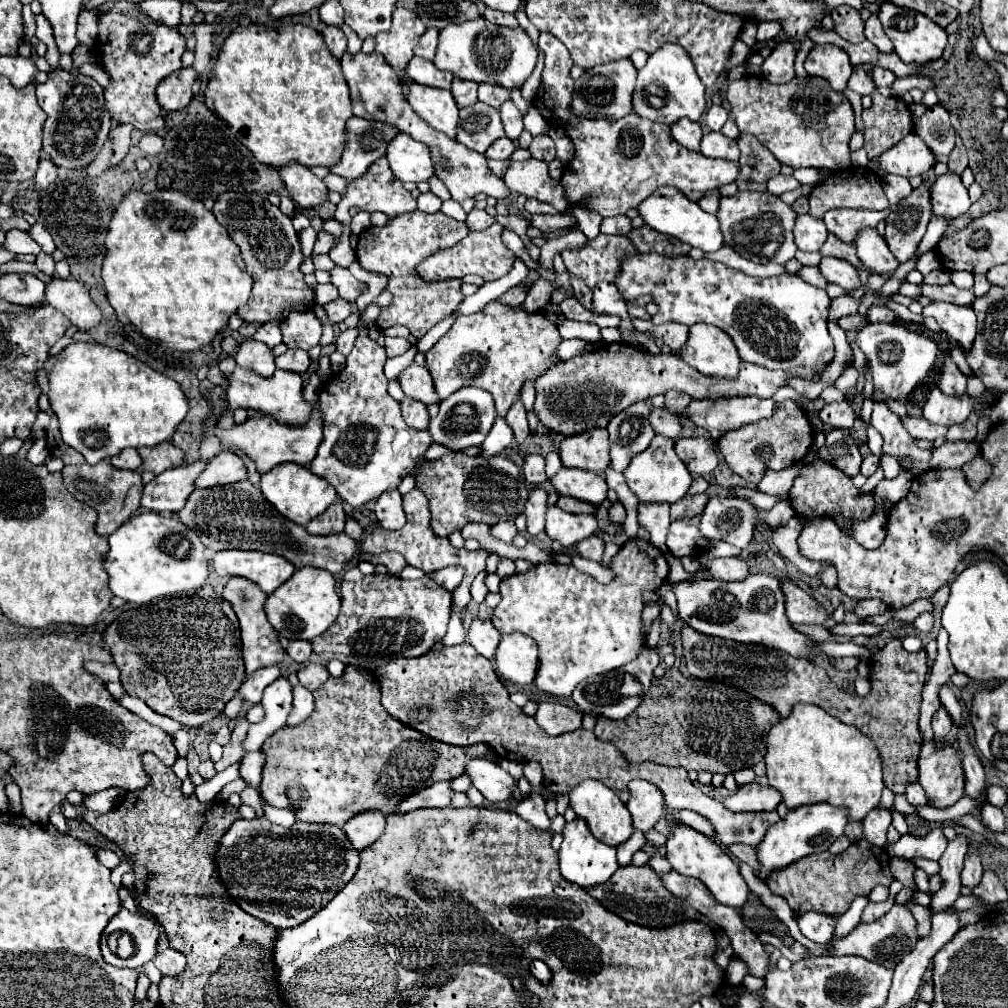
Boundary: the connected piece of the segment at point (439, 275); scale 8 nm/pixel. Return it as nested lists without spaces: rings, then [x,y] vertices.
[[[493,223],[489,229],[485,231],[471,231],[461,243],[449,247],[449,249],[443,249],[443,251],[437,251],[435,255],[423,259],[417,267],[415,267],[415,275],[427,283],[433,283],[433,281],[447,281],[447,279],[459,279],[461,275],[479,275],[483,277],[485,281],[495,281],[495,279],[501,279],[503,275],[507,275],[513,267],[513,259],[515,255],[503,245],[501,241],[501,233],[503,233],[503,227],[499,223]]]

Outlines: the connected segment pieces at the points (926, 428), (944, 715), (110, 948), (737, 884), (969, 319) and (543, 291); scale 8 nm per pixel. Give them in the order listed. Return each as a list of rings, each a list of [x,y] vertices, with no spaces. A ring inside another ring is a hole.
[[[905,415],[905,417],[901,417],[901,423],[907,427],[907,431],[909,431],[915,439],[929,439],[929,441],[935,441],[935,437],[947,433],[945,427],[937,427],[937,425],[929,423],[929,421],[925,421],[923,417]]]
[[[939,707],[939,709],[933,713],[933,731],[935,731],[935,737],[937,737],[937,739],[943,739],[943,737],[949,733],[951,725],[953,725],[951,715],[945,711],[945,707]]]
[[[125,907],[109,921],[109,925],[105,927],[103,935],[101,935],[101,955],[109,965],[115,967],[143,967],[145,963],[149,963],[155,953],[157,953],[157,939],[159,939],[159,923],[141,911],[127,911]]]
[[[673,821],[671,829],[673,834],[667,839],[665,857],[673,865],[673,869],[677,873],[685,875],[685,877],[699,879],[719,903],[735,907],[735,909],[741,909],[745,905],[745,901],[747,901],[749,887],[747,887],[745,879],[741,877],[739,867],[735,865],[735,861],[715,843],[715,839],[695,831],[693,827],[687,827],[687,825],[679,823],[679,821]]]
[[[931,303],[923,309],[923,315],[933,315],[939,327],[967,353],[977,335],[977,317],[971,307],[951,303]]]
[[[539,279],[530,289],[529,295],[525,297],[523,311],[525,311],[525,313],[537,313],[543,305],[547,305],[547,303],[550,302],[551,295],[552,287],[549,287],[547,281]]]

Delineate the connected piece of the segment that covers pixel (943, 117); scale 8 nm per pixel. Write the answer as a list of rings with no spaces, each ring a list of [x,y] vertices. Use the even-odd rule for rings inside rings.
[[[941,105],[927,107],[927,111],[915,119],[915,133],[933,153],[951,153],[955,147],[955,129],[951,127],[947,109]]]

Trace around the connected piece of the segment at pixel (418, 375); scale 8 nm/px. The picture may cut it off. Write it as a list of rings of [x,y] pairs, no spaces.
[[[411,363],[407,369],[401,371],[399,375],[401,389],[407,397],[417,399],[425,405],[439,403],[437,393],[433,391],[433,379],[429,379],[429,371],[417,363]]]

